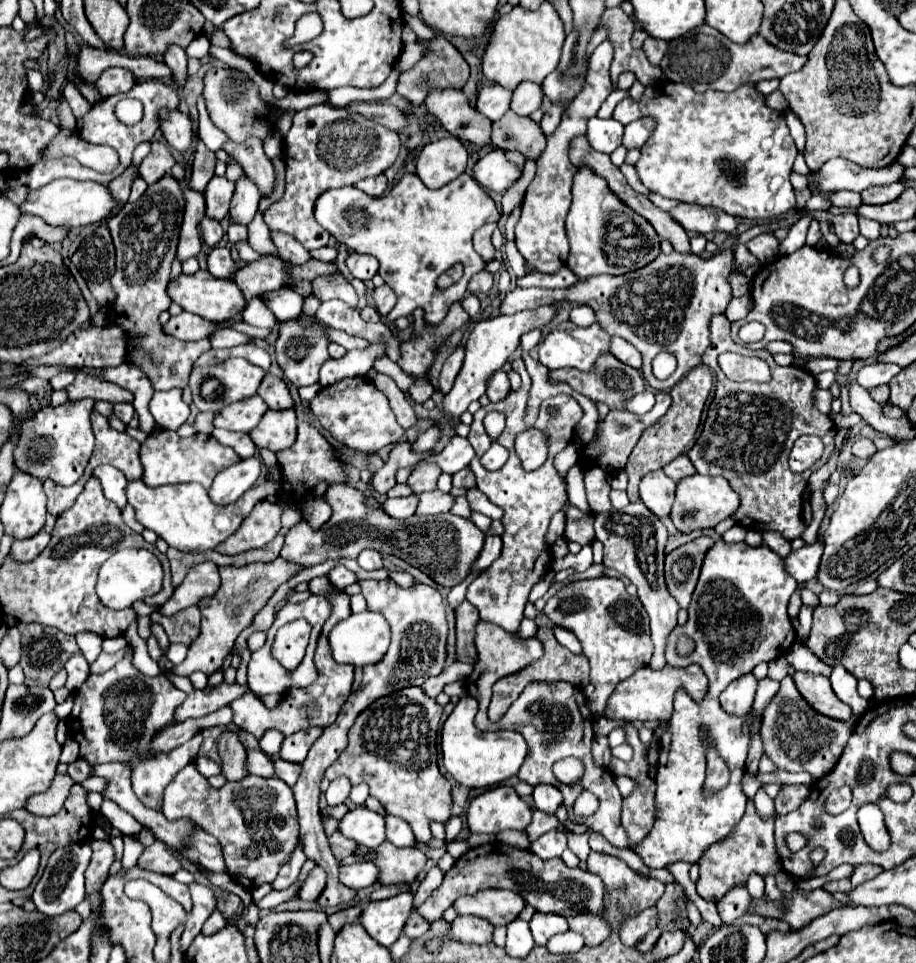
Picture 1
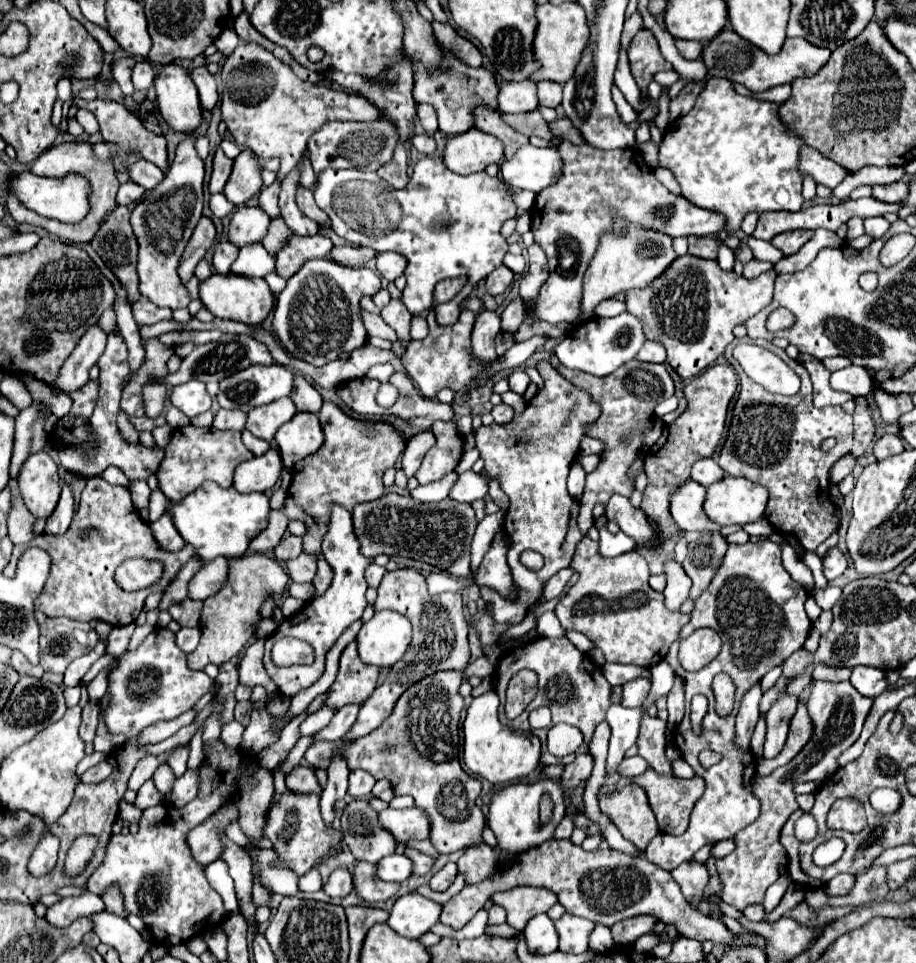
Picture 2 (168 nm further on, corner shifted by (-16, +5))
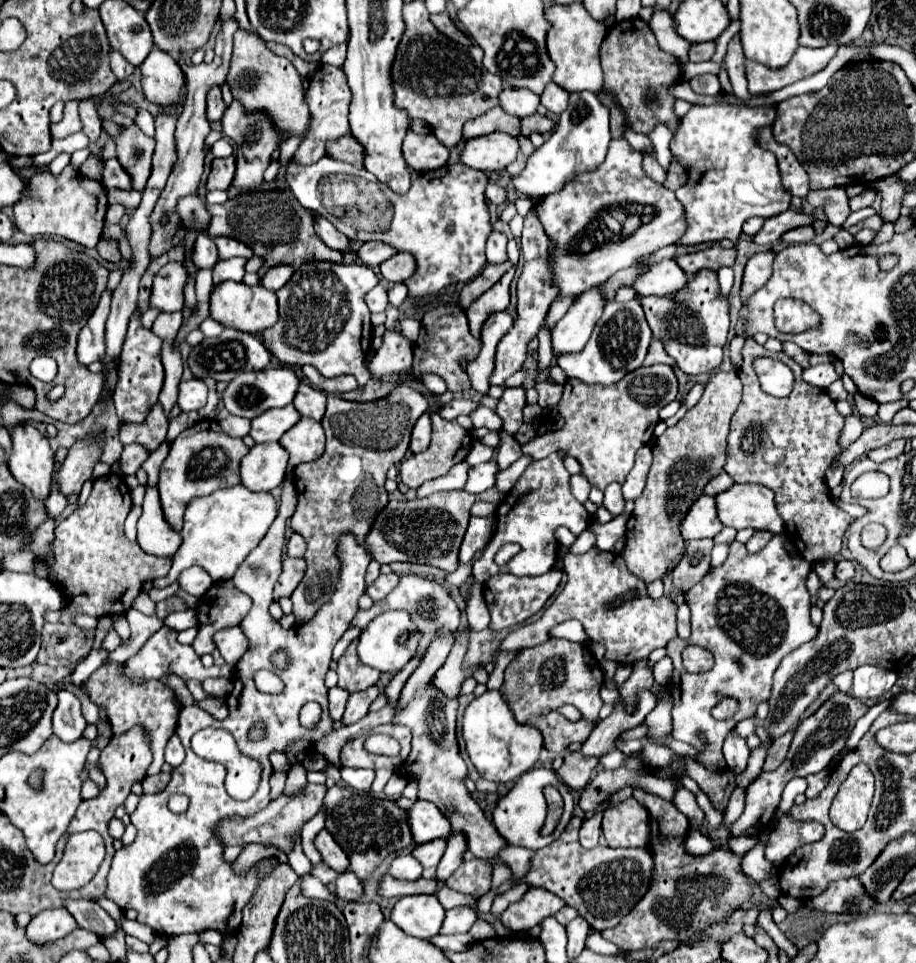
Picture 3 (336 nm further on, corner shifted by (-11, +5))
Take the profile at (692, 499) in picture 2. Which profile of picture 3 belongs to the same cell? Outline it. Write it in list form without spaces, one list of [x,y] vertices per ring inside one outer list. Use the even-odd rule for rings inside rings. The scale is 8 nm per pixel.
[[[703,495],[691,505],[687,517],[683,517],[681,535],[685,541],[705,539],[705,537],[715,537],[721,531],[721,527],[723,523],[719,521],[715,511],[715,499]]]

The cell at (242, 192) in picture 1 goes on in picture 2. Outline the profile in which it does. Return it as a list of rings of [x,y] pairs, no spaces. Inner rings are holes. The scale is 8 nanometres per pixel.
[[[238,207],[228,225],[228,241],[238,249],[260,243],[268,231],[270,217],[260,207]]]

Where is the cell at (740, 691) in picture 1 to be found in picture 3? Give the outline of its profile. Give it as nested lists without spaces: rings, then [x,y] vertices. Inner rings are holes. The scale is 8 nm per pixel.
[[[735,729],[727,735],[725,745],[723,745],[723,755],[727,761],[727,767],[733,773],[741,773],[747,767],[747,757],[749,757],[749,745],[745,741],[745,737],[741,737]]]

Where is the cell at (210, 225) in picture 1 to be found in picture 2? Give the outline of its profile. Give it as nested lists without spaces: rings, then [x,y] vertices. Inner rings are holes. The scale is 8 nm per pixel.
[[[216,193],[216,195],[210,197],[210,209],[212,209],[212,213],[214,213],[218,219],[222,219],[222,217],[226,217],[228,213],[234,211],[234,203],[230,203],[230,201],[224,197],[224,193]]]

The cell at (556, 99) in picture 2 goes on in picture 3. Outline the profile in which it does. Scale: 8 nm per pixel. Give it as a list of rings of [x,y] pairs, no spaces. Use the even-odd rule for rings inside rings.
[[[551,83],[551,85],[547,85],[547,89],[541,93],[539,99],[541,99],[541,105],[543,105],[547,111],[559,115],[559,113],[565,111],[565,107],[567,107],[569,93],[567,93],[565,89],[559,89],[559,85]]]

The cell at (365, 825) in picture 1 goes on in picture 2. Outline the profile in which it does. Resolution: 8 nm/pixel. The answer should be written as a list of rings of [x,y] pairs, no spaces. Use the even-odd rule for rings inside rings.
[[[420,807],[410,809],[384,809],[380,811],[380,823],[392,831],[392,835],[406,843],[410,839],[428,839],[430,837],[430,815]]]

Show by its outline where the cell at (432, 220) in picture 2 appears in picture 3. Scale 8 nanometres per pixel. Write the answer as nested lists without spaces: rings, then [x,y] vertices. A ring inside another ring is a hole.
[[[323,157],[307,167],[289,163],[287,183],[303,207],[323,215],[347,239],[357,243],[383,241],[397,251],[411,253],[417,261],[415,273],[405,281],[411,303],[433,299],[449,285],[471,281],[487,265],[485,243],[493,225],[485,199],[489,179],[483,171],[467,169],[461,163],[443,165],[443,169],[419,173],[411,189],[399,195],[381,185],[367,169]]]

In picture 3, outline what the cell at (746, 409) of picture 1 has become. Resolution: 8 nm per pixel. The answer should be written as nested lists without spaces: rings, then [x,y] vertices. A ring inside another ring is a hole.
[[[747,337],[745,347],[741,349],[741,355],[743,355],[743,363],[737,369],[737,373],[739,373],[741,383],[743,383],[743,399],[741,399],[739,409],[735,411],[733,419],[731,419],[731,433],[727,439],[727,461],[725,461],[723,469],[737,483],[759,483],[759,485],[769,487],[775,493],[775,507],[785,521],[785,537],[789,539],[789,543],[793,543],[793,547],[797,549],[797,553],[803,559],[815,563],[815,561],[821,561],[825,557],[835,557],[841,549],[845,529],[849,527],[853,517],[833,505],[833,499],[829,495],[829,487],[825,483],[825,471],[831,465],[831,461],[835,459],[837,451],[841,451],[839,437],[841,437],[841,431],[845,425],[845,417],[839,415],[839,411],[835,409],[835,401],[823,389],[815,389],[803,381],[803,377],[801,377],[803,369],[785,353],[767,351],[765,347],[757,345],[755,339]],[[759,355],[779,359],[793,369],[795,387],[793,387],[789,397],[783,397],[783,399],[763,397],[763,391],[761,391],[759,381],[757,381],[753,367],[751,367],[753,357],[759,357]],[[767,453],[773,453],[771,461],[767,459]]]

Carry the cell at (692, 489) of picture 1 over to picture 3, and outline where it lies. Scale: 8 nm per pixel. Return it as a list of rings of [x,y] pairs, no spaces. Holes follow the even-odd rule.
[[[735,483],[731,489],[715,497],[719,521],[733,529],[753,527],[757,531],[765,529],[771,533],[783,531],[783,519],[775,511],[773,491],[763,485]]]

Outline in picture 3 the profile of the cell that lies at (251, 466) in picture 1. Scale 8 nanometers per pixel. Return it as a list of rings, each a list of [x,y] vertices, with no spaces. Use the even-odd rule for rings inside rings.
[[[263,443],[241,459],[241,485],[249,491],[271,491],[281,485],[287,469],[287,451],[279,443]]]

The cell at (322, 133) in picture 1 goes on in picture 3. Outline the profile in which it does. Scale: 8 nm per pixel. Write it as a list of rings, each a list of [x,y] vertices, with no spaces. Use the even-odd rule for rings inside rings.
[[[347,133],[335,141],[327,141],[327,157],[351,165],[363,165],[363,145],[359,145],[359,141]]]

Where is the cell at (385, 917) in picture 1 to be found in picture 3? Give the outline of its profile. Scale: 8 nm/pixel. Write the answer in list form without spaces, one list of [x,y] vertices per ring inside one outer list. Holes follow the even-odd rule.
[[[407,895],[401,897],[393,911],[391,921],[407,935],[427,939],[439,933],[445,909],[435,895]]]

